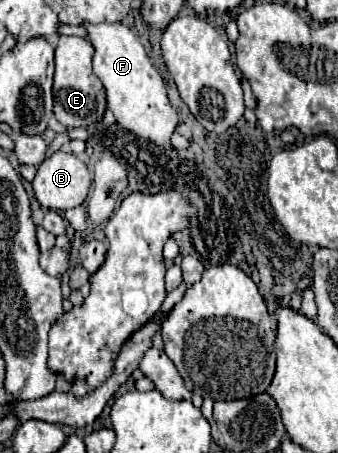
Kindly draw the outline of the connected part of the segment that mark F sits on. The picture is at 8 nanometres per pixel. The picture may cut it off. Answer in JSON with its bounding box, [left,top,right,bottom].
[84,22,178,150]

